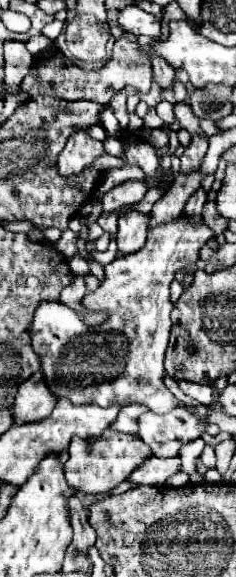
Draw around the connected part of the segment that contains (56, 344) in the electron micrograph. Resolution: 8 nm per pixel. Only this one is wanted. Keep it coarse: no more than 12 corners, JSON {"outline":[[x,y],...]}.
{"outline":[[184,217],[104,267],[84,313],[28,327],[46,387],[74,405],[168,413],[170,283],[212,237]]}

